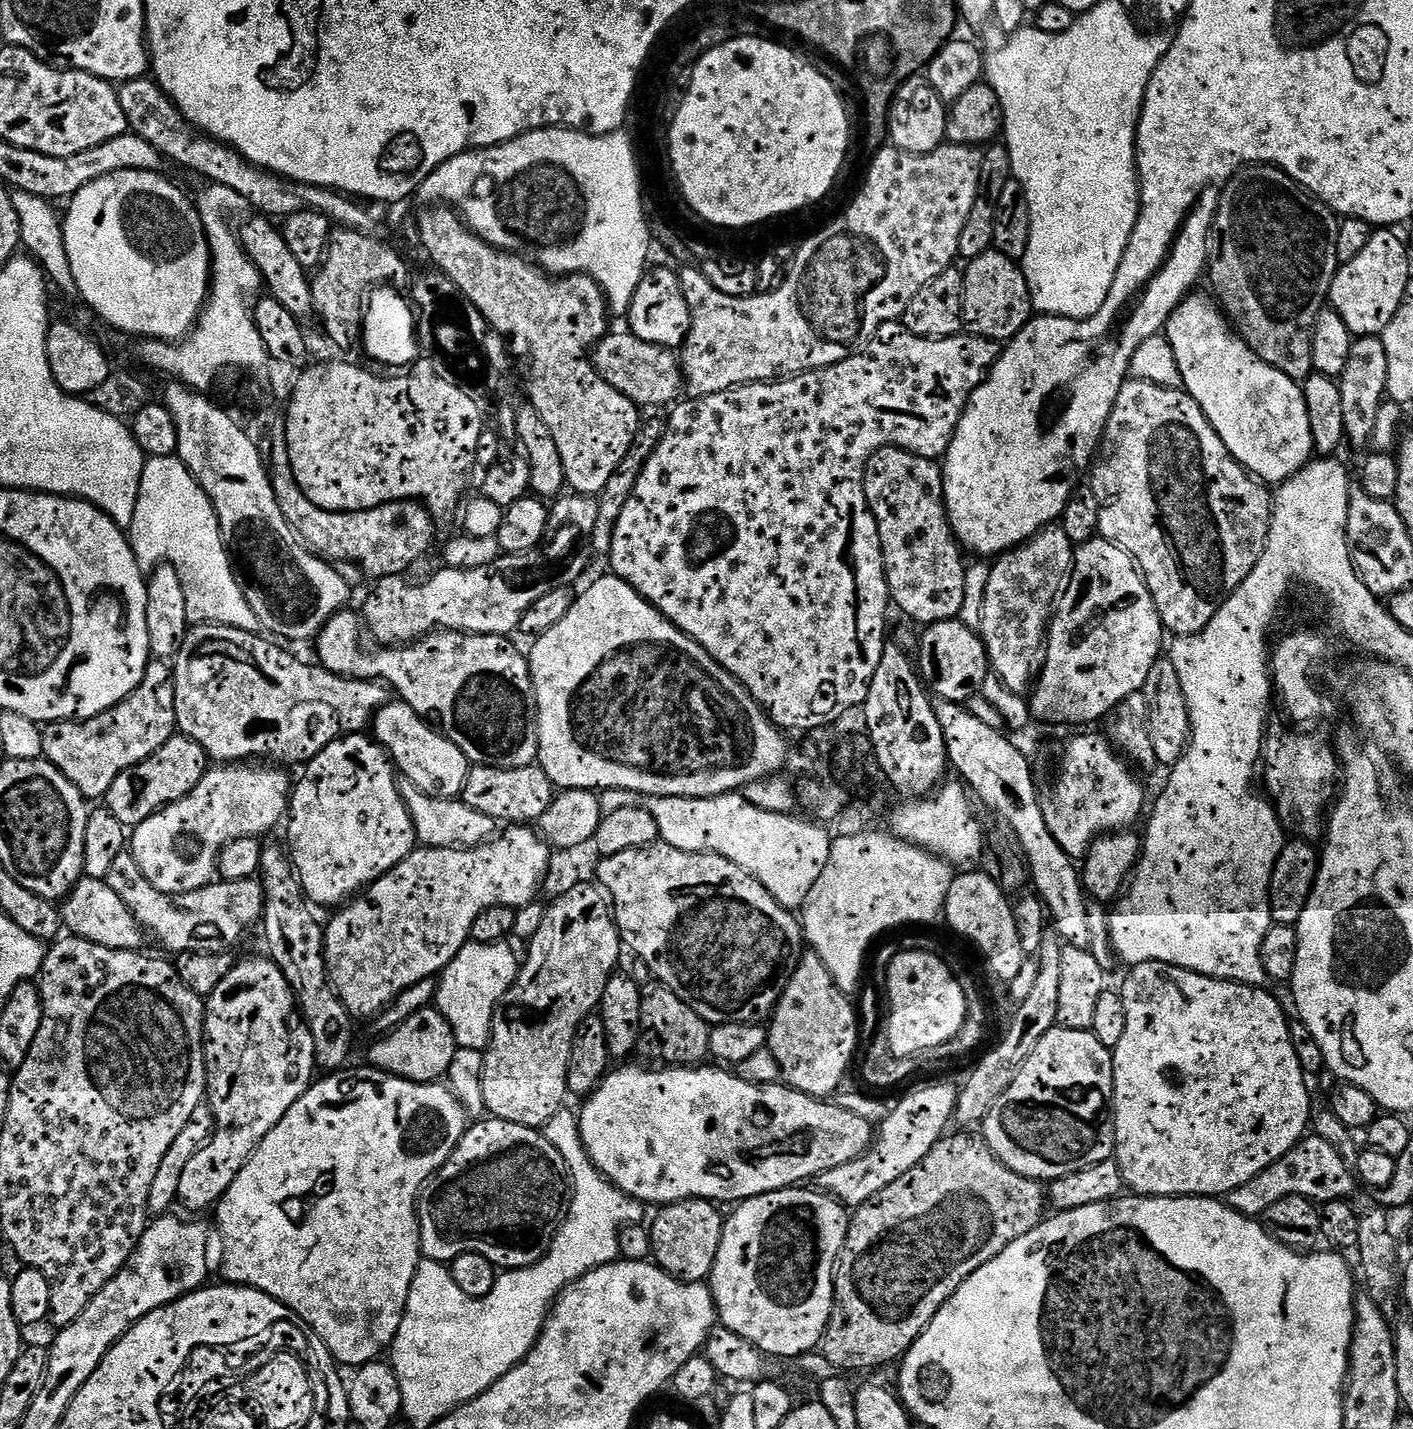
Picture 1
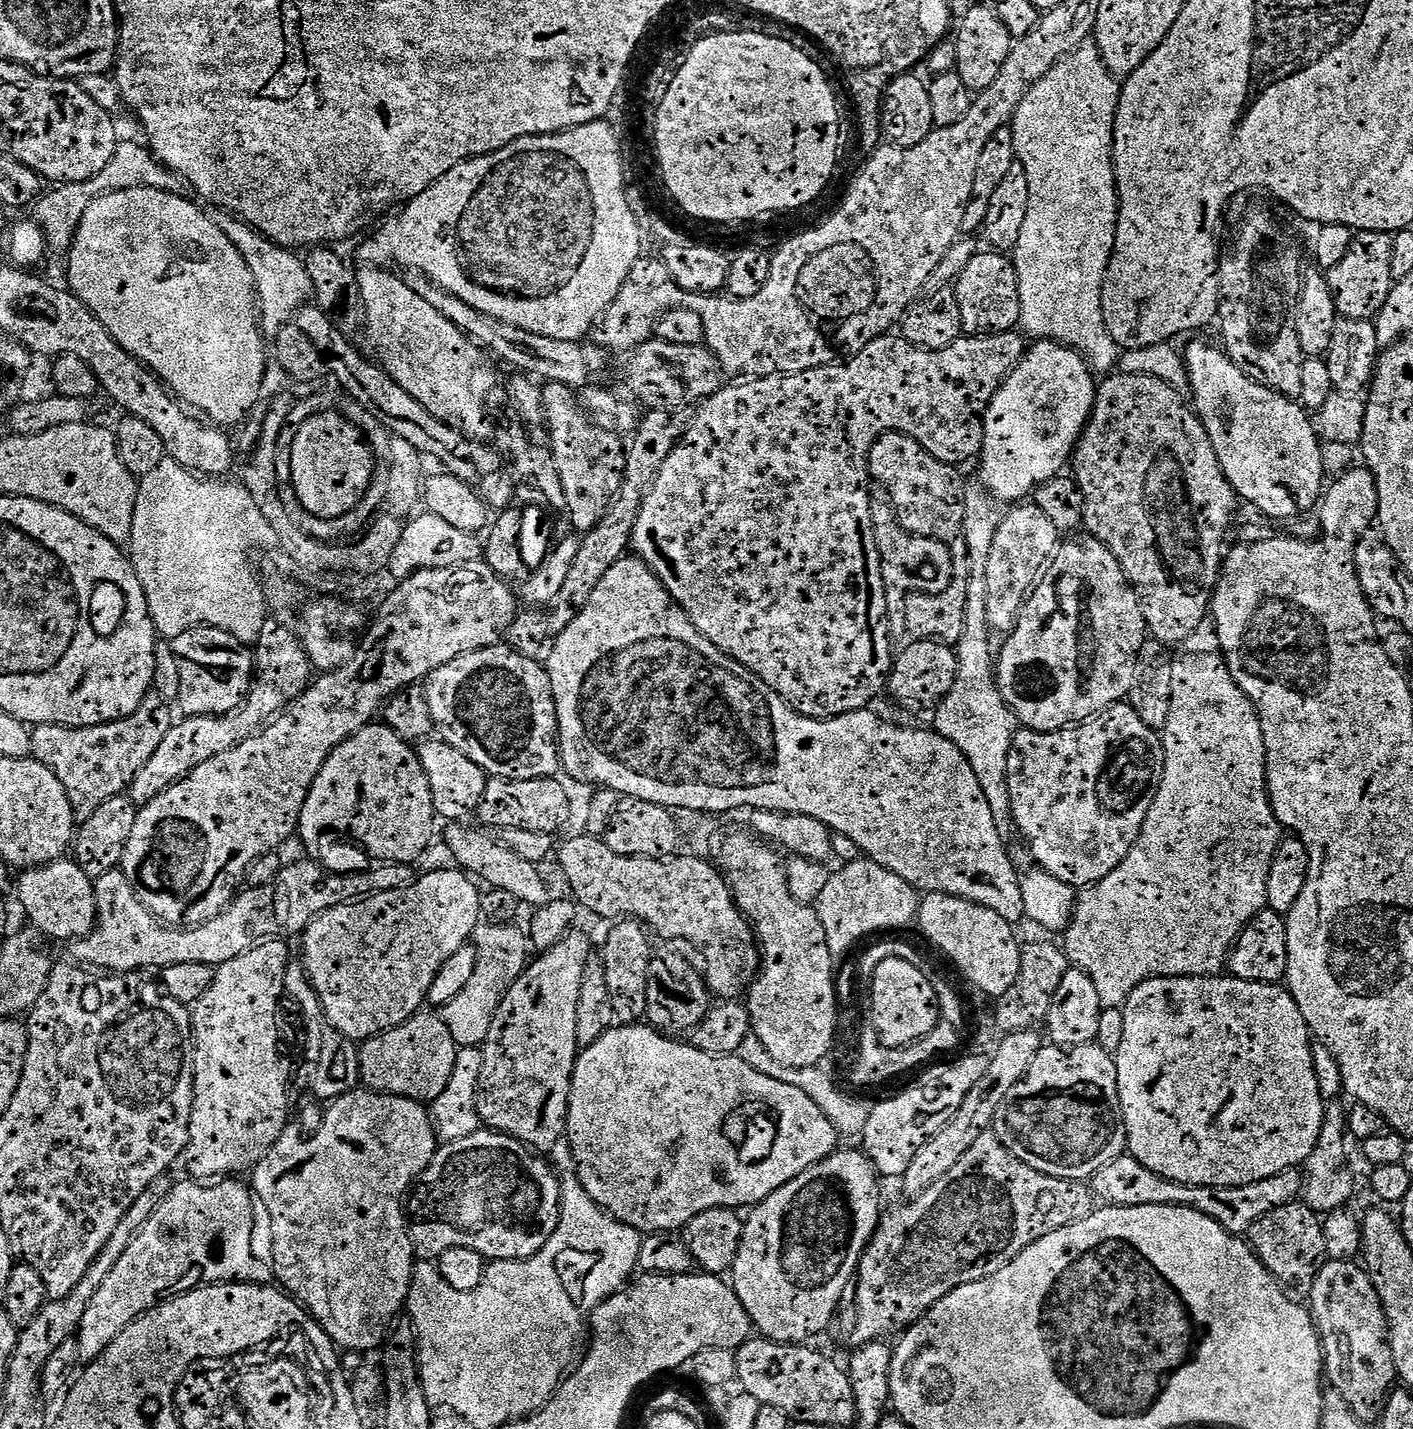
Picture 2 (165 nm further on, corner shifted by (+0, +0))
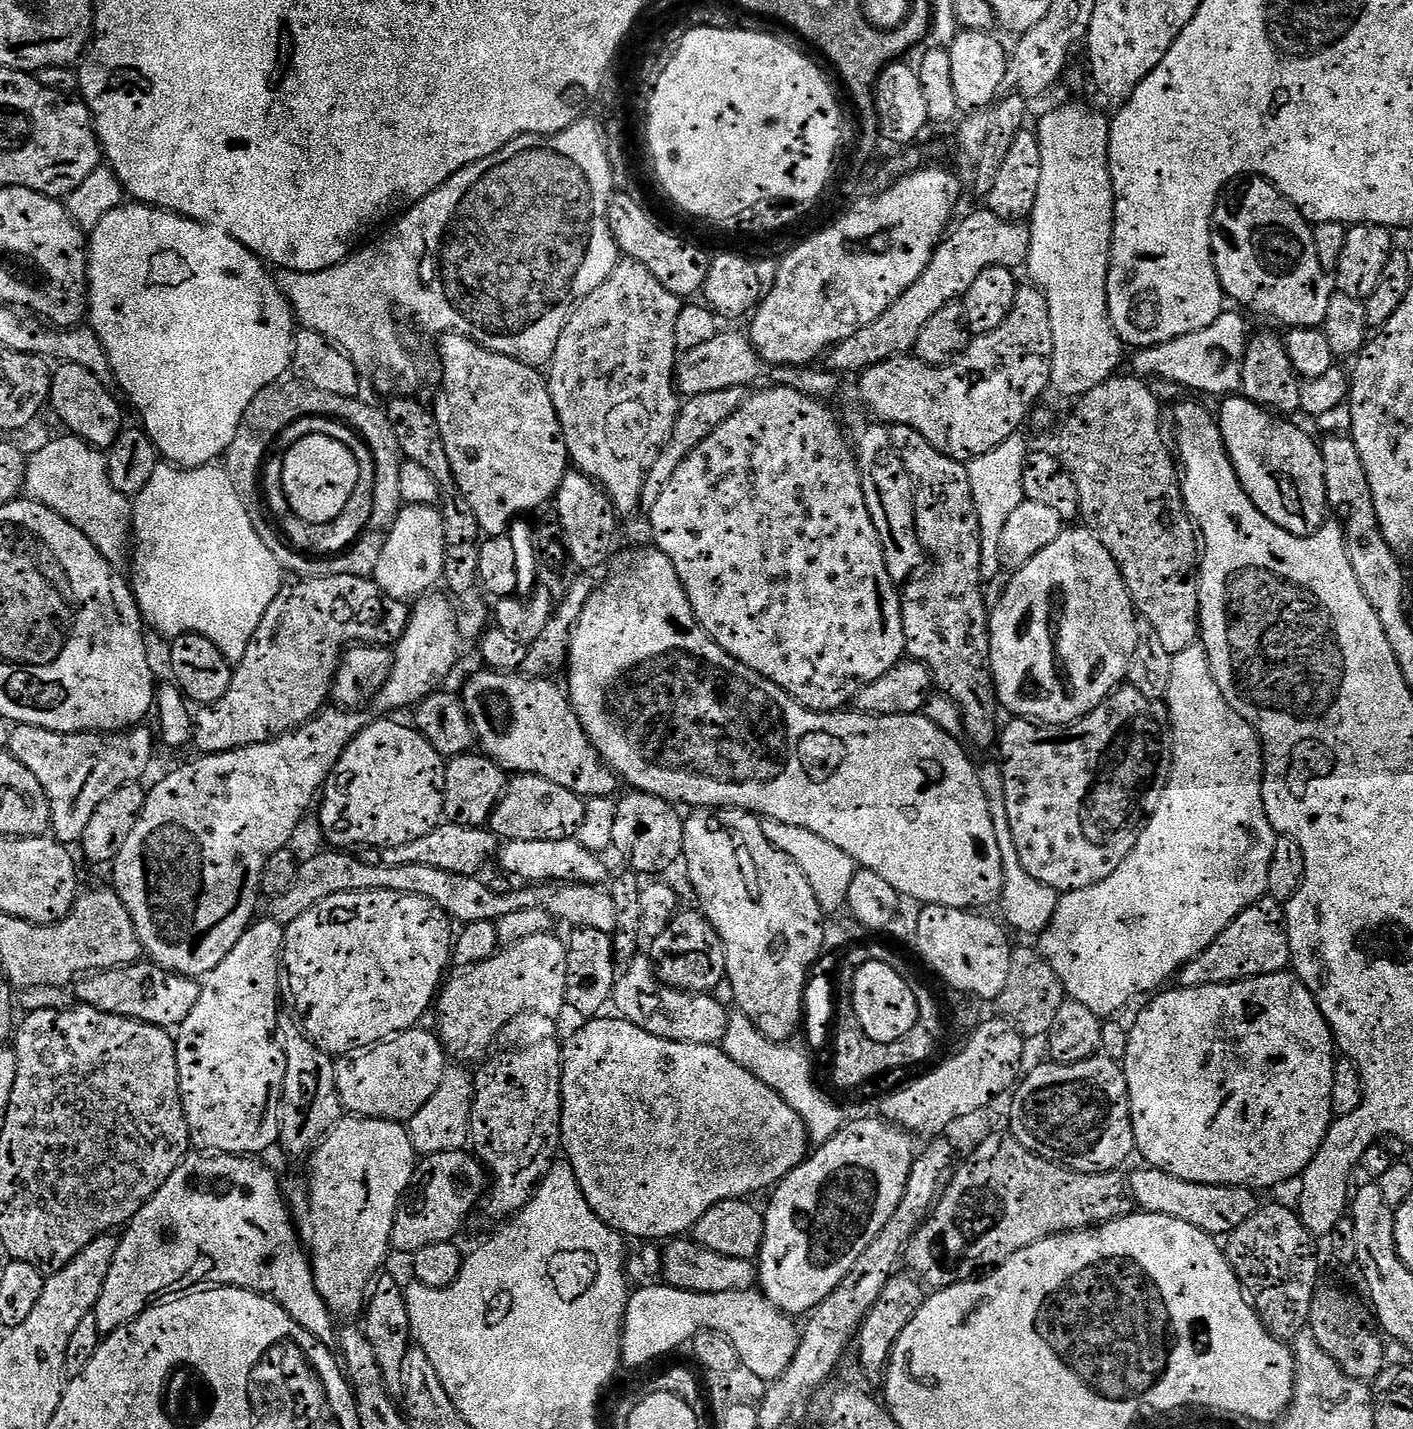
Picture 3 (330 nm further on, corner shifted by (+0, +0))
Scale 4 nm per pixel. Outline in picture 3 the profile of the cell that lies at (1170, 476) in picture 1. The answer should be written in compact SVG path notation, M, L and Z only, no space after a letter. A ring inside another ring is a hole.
M1117 374L1102 382L1102 386L1094 386L1094 390L1075 401L1076 409L1069 414L1060 432L1058 455L1078 490L1079 519L1083 527L1089 528L1098 542L1110 550L1137 613L1154 626L1162 646L1175 654L1197 643L1200 634L1198 569L1202 548L1198 543L1198 529L1184 505L1177 461L1160 433L1162 404L1152 393L1147 379L1136 374L1124 375Z

